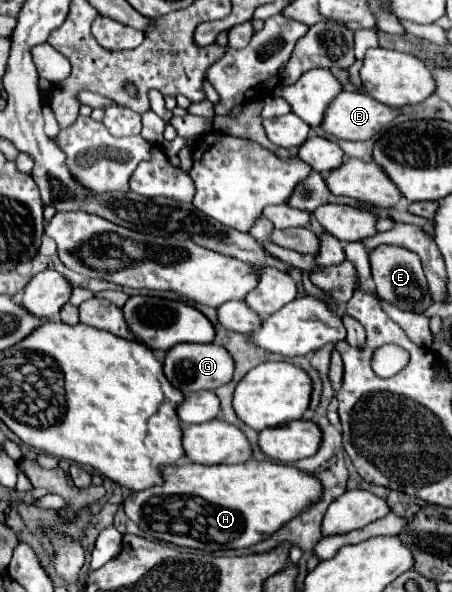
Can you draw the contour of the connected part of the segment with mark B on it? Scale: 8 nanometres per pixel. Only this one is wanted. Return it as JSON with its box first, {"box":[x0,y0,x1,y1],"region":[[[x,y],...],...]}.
{"box":[319,92,399,140],"region":[[[341,92],[325,110],[319,128],[341,140],[367,140],[389,124],[399,112],[369,94]]]}

